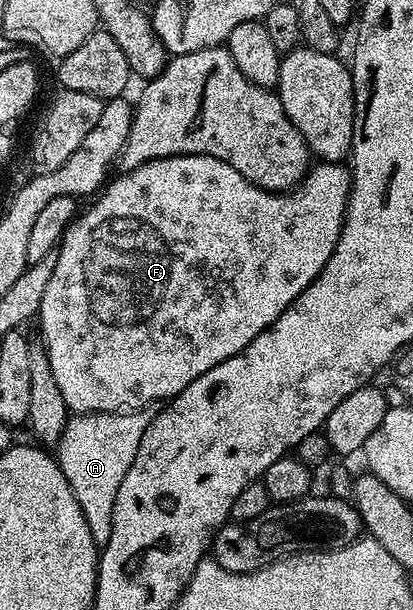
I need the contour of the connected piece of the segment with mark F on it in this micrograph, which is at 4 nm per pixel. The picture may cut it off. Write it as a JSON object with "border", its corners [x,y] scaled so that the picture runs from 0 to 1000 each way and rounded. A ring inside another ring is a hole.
{"border":[[[412,256],[409,259],[390,259],[387,262],[363,262],[341,272],[300,280],[295,285],[288,285],[298,289],[283,290],[278,297],[271,293],[228,323],[225,330],[230,330],[230,336],[203,354],[199,349],[174,366],[172,372],[165,374],[162,382],[155,384],[148,398],[140,402],[145,421],[138,428],[138,436],[128,438],[128,452],[121,456],[119,466],[109,474],[107,487],[99,489],[90,516],[90,530],[94,528],[94,538],[104,543],[99,562],[119,580],[119,600],[128,600],[128,621],[138,625],[138,634],[145,636],[148,648],[157,651],[157,666],[165,672],[182,679],[206,675],[315,675],[332,669],[354,669],[373,664],[378,661],[373,656],[402,659],[416,649],[426,649],[438,639],[448,639],[448,633],[458,633],[458,626],[487,620],[487,613],[496,613],[496,607],[516,607],[516,600],[525,600],[535,593],[564,587],[564,580],[593,574],[593,567],[603,567],[603,561],[613,561],[613,554],[622,554],[622,548],[632,548],[654,531],[671,528],[671,521],[680,521],[680,515],[697,502],[772,454],[777,443],[787,436],[787,430],[797,430],[797,423],[816,403],[816,390],[831,375],[831,354],[840,349],[840,321],[850,315],[850,285],[843,270],[831,266],[772,266],[765,270],[765,275],[760,270],[746,280],[743,287],[734,290],[734,297],[719,307],[690,315],[654,315],[639,308],[627,308],[613,298],[593,293],[584,285],[574,285],[574,279],[564,279],[564,272],[554,272],[525,259],[506,259],[504,256]]]}

